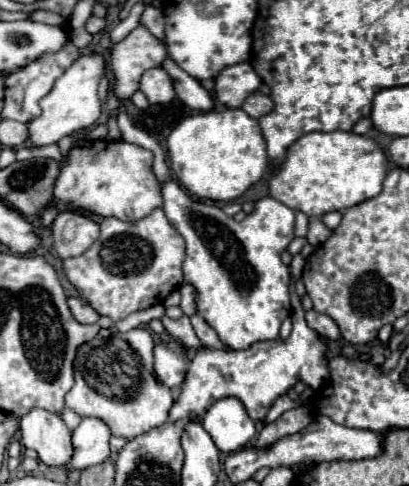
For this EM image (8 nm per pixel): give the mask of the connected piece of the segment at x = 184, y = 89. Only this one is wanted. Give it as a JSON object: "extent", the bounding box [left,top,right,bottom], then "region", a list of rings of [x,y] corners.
{"extent":[162,59,212,111],"region":[[[164,59],[162,61],[162,69],[170,75],[172,83],[174,83],[174,91],[176,97],[188,105],[190,109],[200,109],[200,111],[210,111],[212,109],[212,97],[210,93],[194,79],[190,77],[186,71],[182,71],[172,59]]]}

